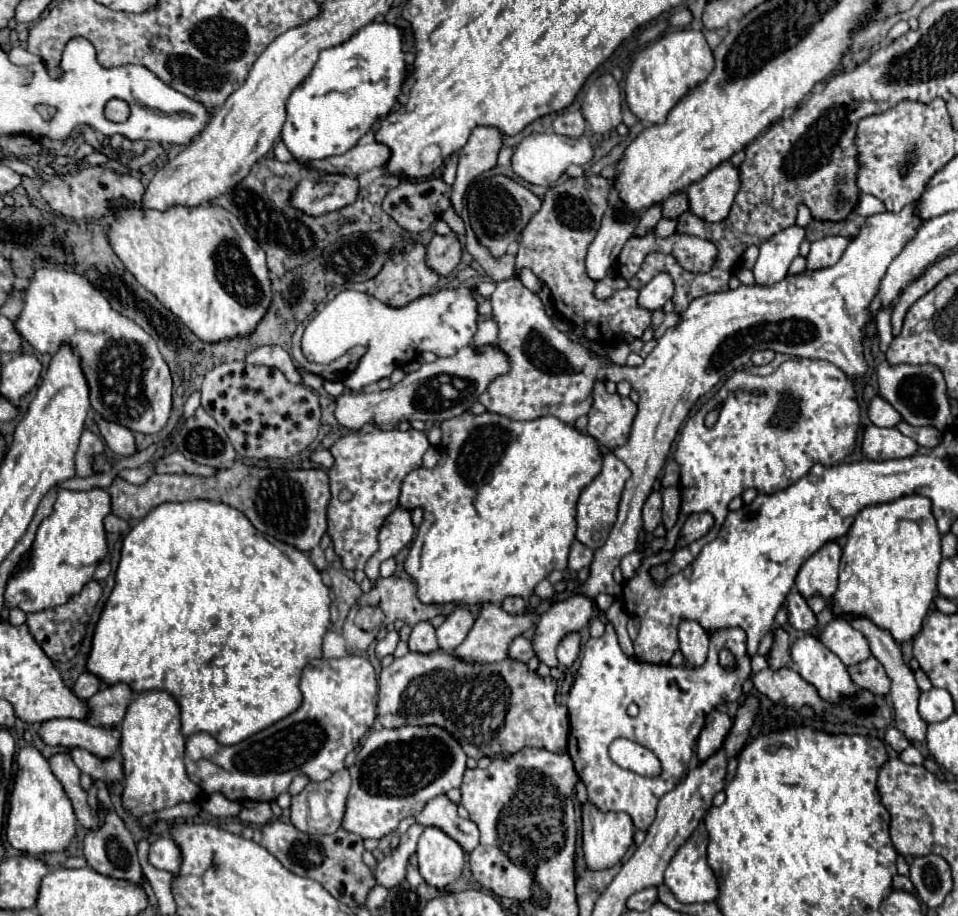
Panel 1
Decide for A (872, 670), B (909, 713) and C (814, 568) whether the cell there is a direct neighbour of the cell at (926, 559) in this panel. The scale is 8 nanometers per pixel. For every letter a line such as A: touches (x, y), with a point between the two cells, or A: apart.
A: apart
B: touches (874, 623)
C: touches (837, 573)

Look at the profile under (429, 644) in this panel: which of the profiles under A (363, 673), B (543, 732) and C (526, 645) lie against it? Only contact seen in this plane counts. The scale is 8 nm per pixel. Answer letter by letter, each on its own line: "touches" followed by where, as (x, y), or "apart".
A: apart
B: touches (425, 652)
C: apart

